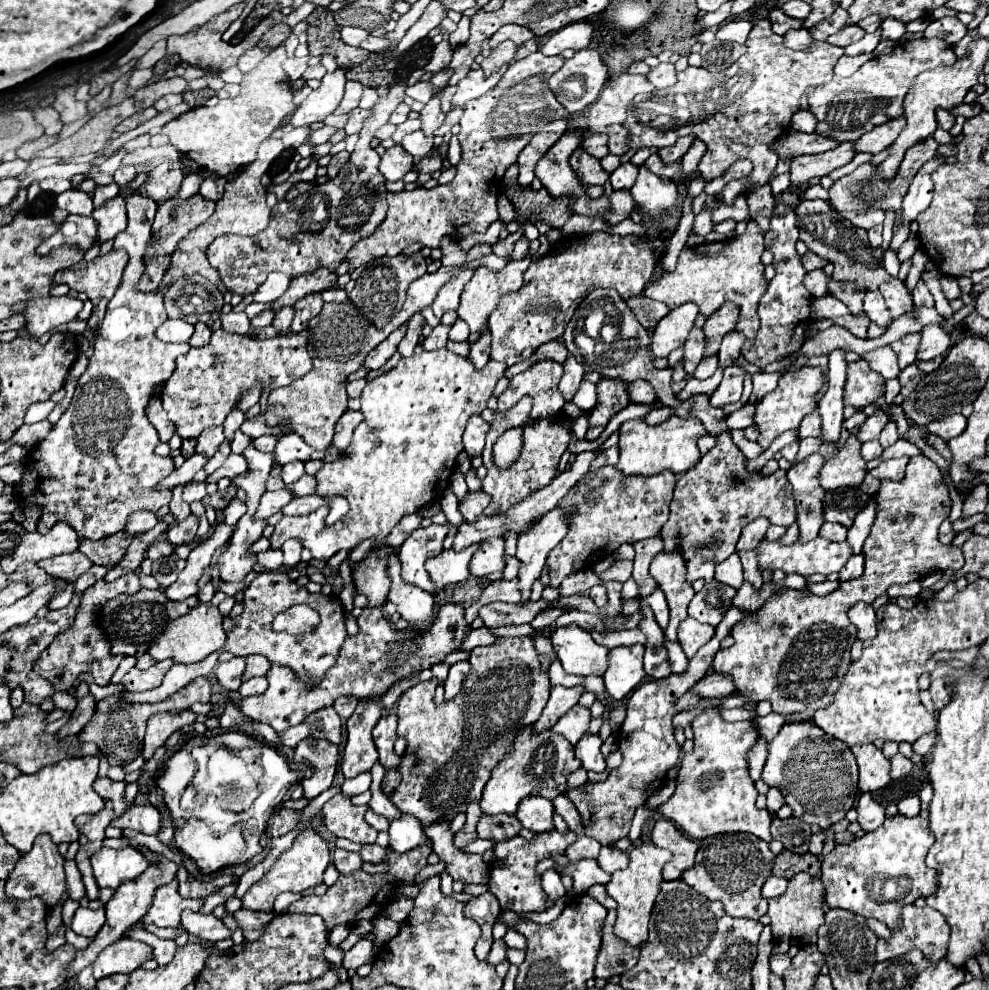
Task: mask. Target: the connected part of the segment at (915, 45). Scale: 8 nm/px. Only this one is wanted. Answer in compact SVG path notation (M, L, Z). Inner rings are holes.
M918 38L904 40L904 46L896 46L890 54L876 56L860 66L852 76L840 78L834 76L832 82L814 88L808 94L808 110L816 116L816 134L828 136L836 142L854 142L872 128L894 120L904 114L904 96L912 88L916 76L926 68L938 64L954 64L956 56L950 44L936 38Z

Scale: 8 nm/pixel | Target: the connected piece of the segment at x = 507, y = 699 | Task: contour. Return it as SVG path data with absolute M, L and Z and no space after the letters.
M496 638L496 642L490 646L474 648L470 658L472 672L468 674L462 692L454 700L434 706L432 698L436 678L432 678L408 688L396 704L398 736L404 736L408 740L408 748L400 764L402 782L392 794L392 802L400 812L416 816L422 824L452 820L458 812L466 812L468 804L482 796L482 788L486 786L492 768L506 752L510 752L512 742L518 734L518 726L524 728L534 724L540 718L540 712L544 710L544 704L550 696L548 672L540 668L532 638Z

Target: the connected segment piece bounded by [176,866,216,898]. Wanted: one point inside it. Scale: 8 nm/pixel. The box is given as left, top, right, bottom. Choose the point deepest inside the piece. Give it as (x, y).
(188, 886)

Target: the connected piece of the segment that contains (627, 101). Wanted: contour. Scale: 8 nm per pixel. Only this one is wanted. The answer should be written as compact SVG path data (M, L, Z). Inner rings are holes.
M620 74L616 78L612 78L608 82L608 86L604 88L604 92L598 96L598 100L588 108L586 112L586 124L588 124L588 132L602 132L608 134L608 148L612 154L620 156L628 150L628 130L622 126L624 118L626 118L626 110L630 108L632 100L636 94L646 94L646 92L654 92L654 86L646 80L646 76L636 76L636 74Z

